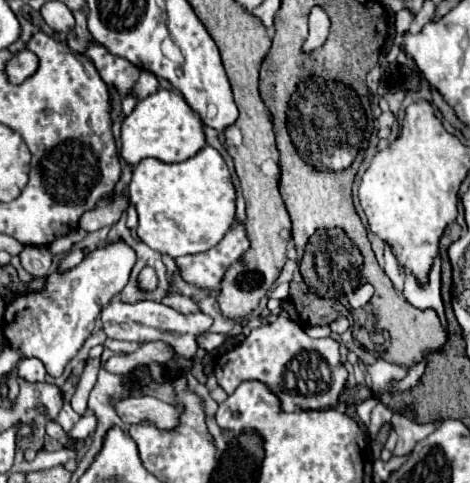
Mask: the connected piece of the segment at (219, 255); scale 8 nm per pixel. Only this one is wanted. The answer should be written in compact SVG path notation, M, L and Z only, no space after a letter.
M233 226L225 238L207 252L175 258L185 282L199 288L215 288L225 270L249 248L245 226Z

